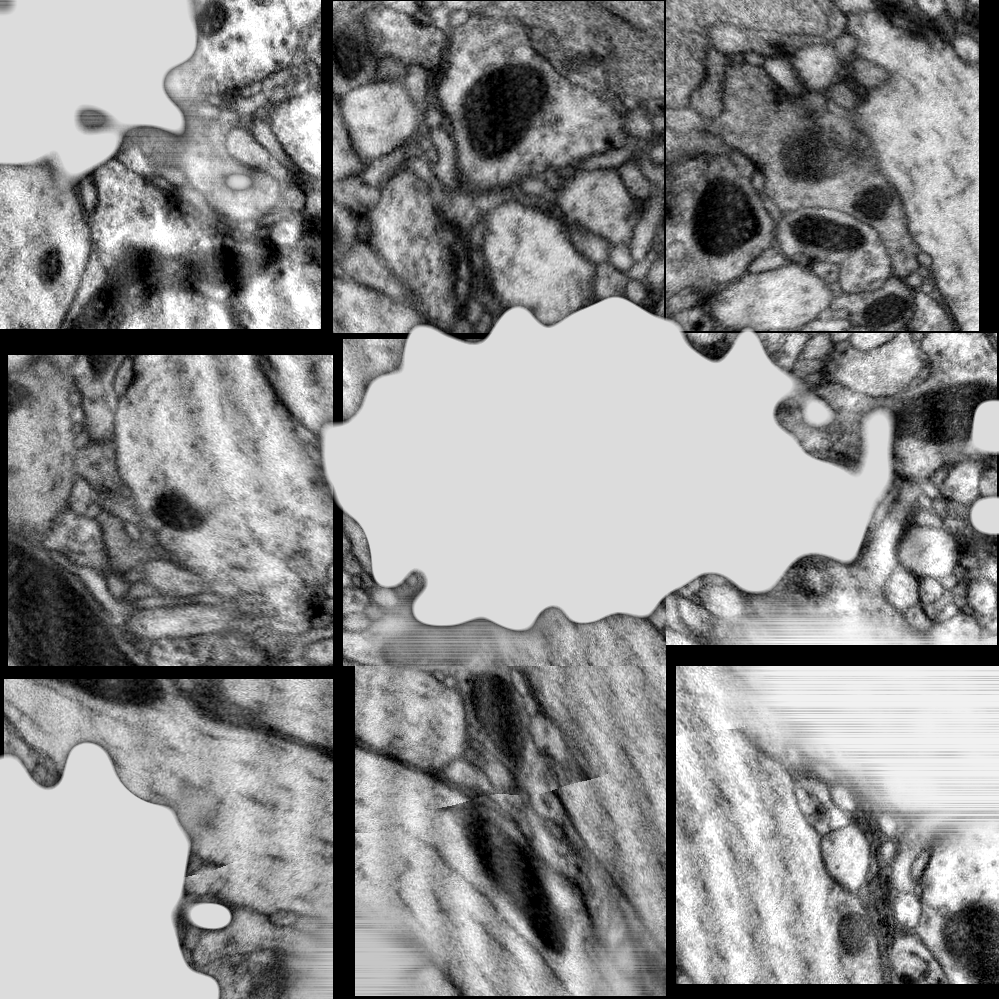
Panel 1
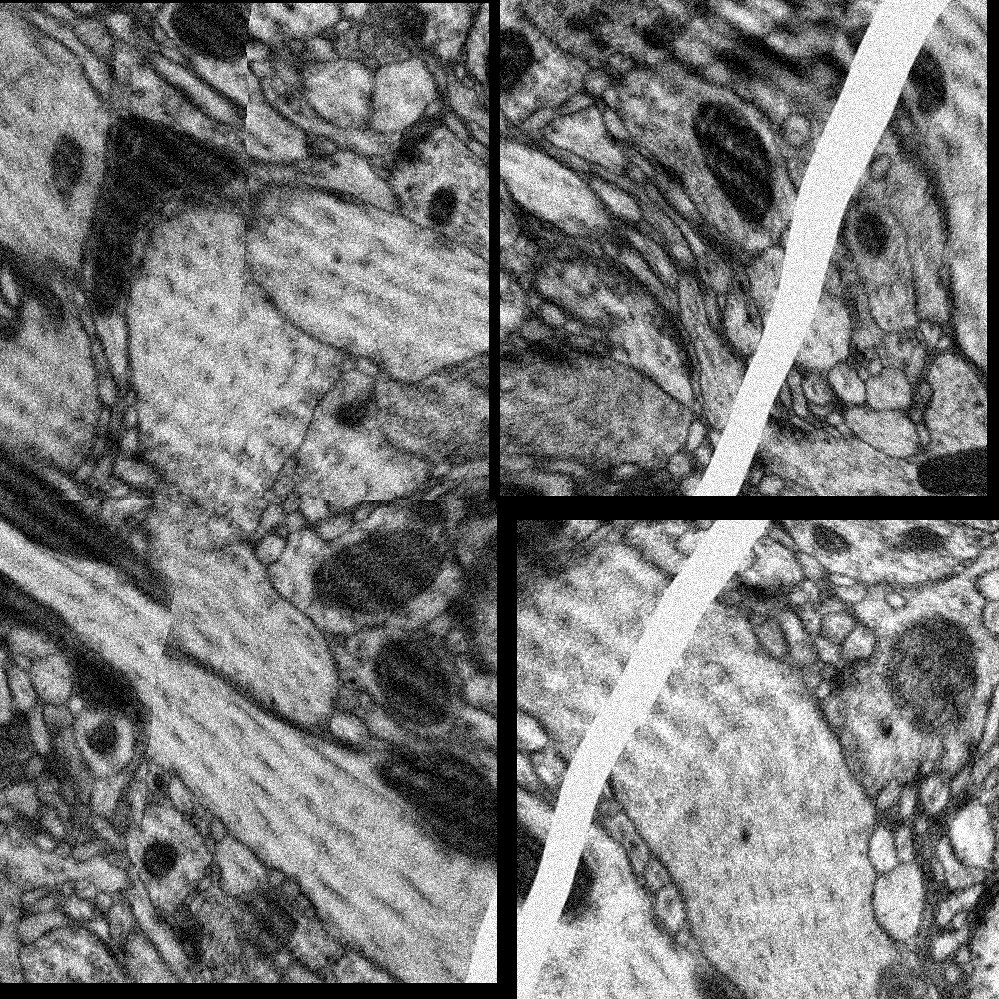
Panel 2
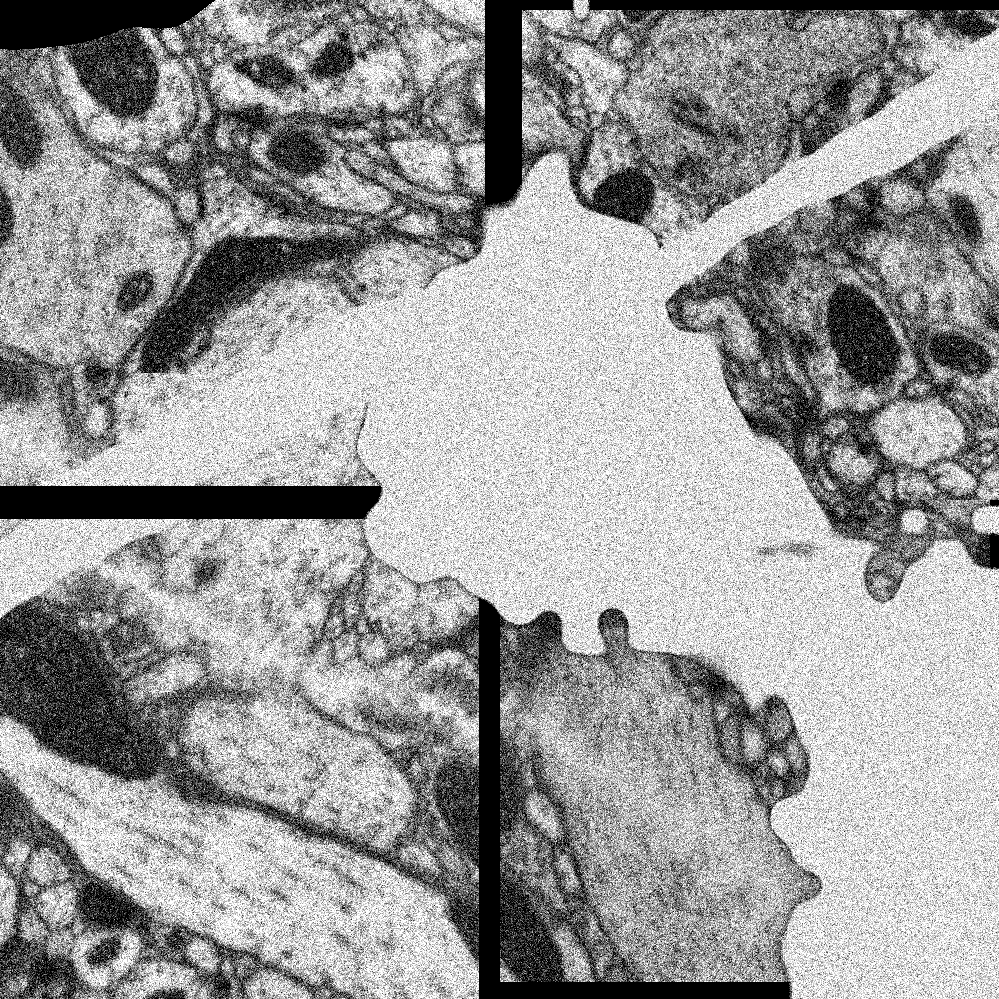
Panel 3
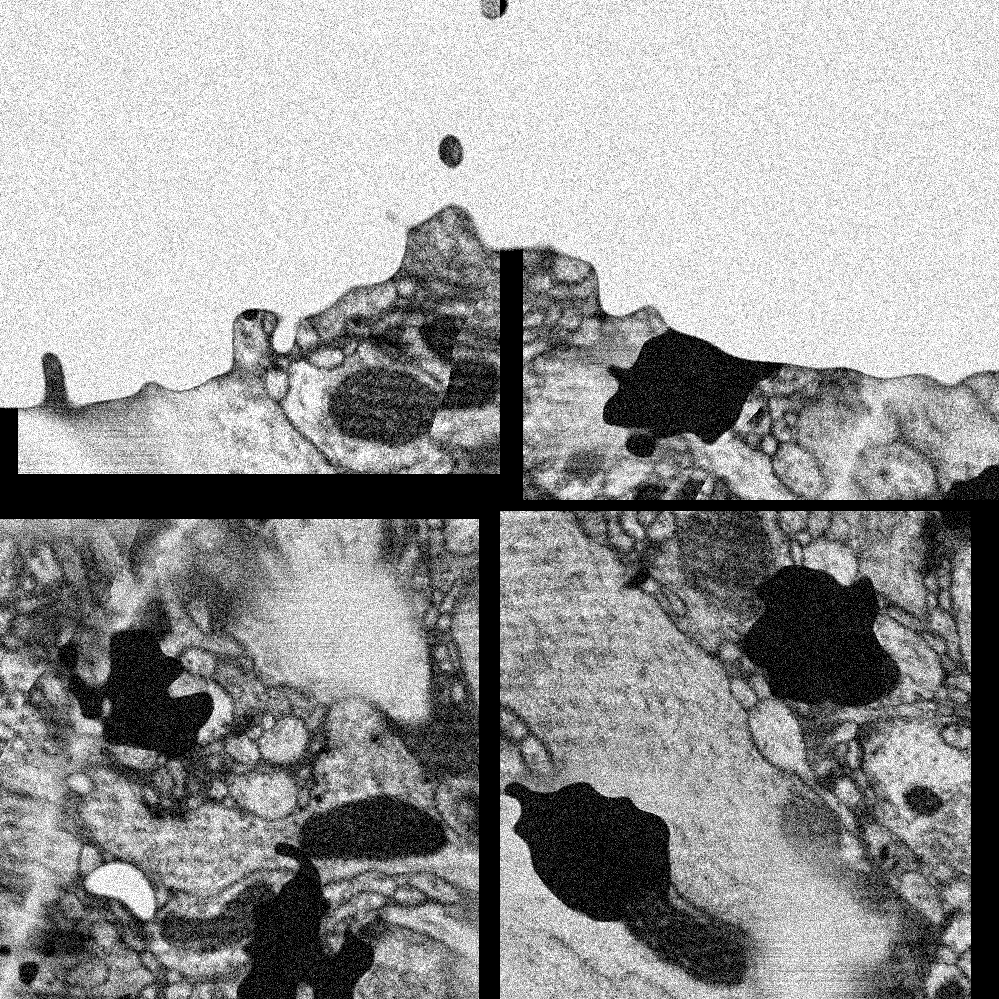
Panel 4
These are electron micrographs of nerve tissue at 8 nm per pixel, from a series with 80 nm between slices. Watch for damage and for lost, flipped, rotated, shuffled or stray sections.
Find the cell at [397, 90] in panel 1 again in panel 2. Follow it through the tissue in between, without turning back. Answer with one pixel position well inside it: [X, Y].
[402, 92]

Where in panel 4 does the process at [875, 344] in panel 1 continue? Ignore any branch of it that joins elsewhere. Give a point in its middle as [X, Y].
[289, 743]

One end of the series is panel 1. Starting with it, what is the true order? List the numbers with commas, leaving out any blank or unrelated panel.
1, 3, 2, 4

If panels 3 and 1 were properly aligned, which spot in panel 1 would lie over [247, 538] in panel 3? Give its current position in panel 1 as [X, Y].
[205, 494]

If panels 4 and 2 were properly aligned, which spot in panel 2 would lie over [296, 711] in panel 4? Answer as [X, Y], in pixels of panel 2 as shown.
[902, 359]

